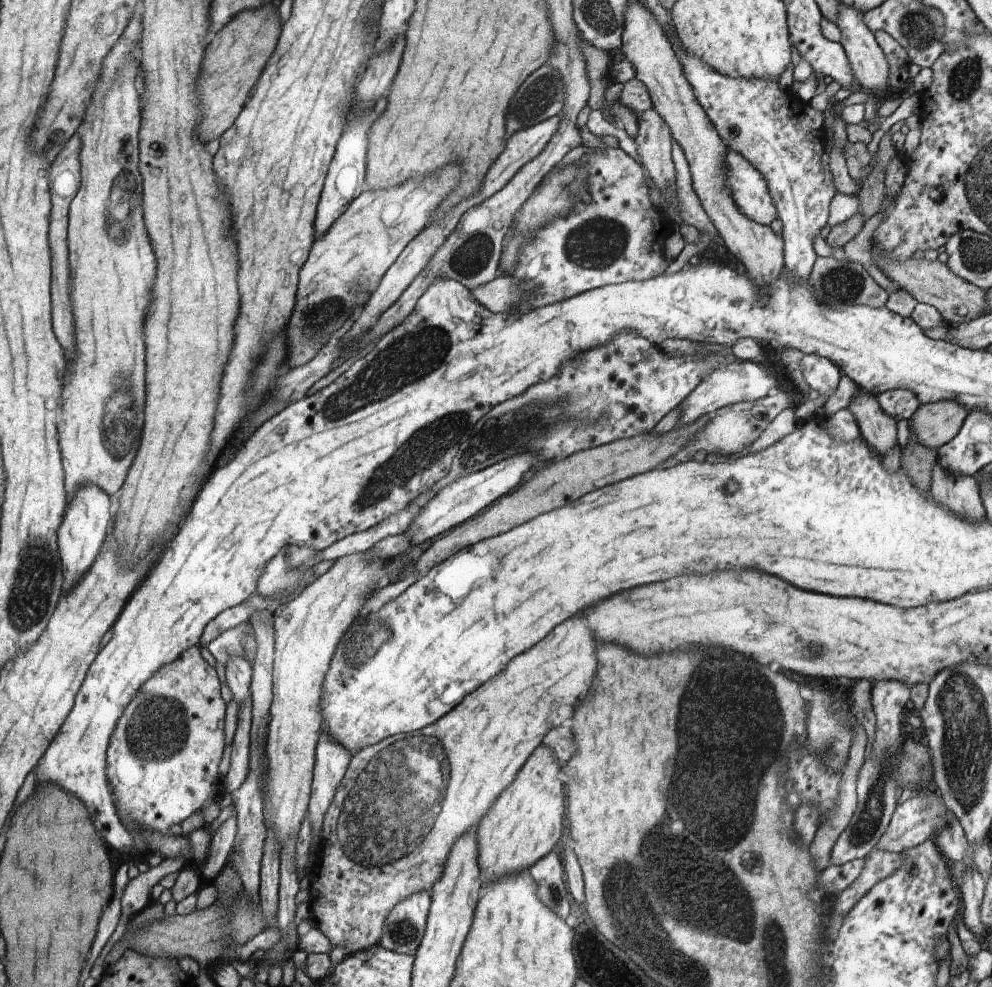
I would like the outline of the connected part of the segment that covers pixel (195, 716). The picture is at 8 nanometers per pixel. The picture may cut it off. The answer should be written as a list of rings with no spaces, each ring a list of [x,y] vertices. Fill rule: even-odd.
[[[199,645],[190,647],[188,651],[180,655],[180,658],[174,660],[173,663],[166,664],[160,668],[157,674],[146,680],[143,688],[134,695],[128,706],[125,708],[124,714],[118,719],[118,732],[113,732],[113,738],[110,739],[110,788],[114,796],[114,803],[117,807],[118,815],[122,819],[122,823],[133,834],[134,841],[137,842],[138,851],[143,854],[148,850],[148,846],[144,844],[142,836],[140,836],[140,828],[150,828],[166,834],[172,826],[184,822],[192,812],[202,810],[206,804],[212,802],[212,794],[218,790],[218,764],[222,758],[222,750],[224,750],[224,700],[220,696],[220,680],[216,670],[200,656]]]

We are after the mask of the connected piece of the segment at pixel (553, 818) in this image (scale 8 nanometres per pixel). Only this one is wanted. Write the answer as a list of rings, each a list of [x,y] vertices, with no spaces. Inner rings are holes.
[[[542,746],[518,772],[518,780],[497,798],[476,826],[480,844],[480,866],[486,882],[528,869],[549,854],[560,840],[564,828],[564,786],[558,780],[558,760],[552,750]]]

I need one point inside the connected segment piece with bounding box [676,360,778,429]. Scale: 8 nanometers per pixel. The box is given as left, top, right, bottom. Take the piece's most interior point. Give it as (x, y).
(741, 381)

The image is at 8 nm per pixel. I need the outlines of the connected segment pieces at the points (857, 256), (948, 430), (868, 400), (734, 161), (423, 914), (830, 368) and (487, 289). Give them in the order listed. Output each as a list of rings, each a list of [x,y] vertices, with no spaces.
[[[878,212],[872,216],[872,218],[868,218],[868,220],[864,221],[864,226],[862,226],[862,230],[849,240],[844,246],[844,252],[846,257],[850,261],[858,262],[866,268],[866,270],[872,275],[872,278],[876,280],[876,282],[888,291],[888,293],[892,293],[898,288],[893,281],[891,281],[887,275],[884,275],[877,268],[873,259],[871,258],[871,249],[872,249],[872,240],[874,231],[878,228],[879,224],[883,220],[883,213]]]
[[[941,400],[918,407],[908,420],[908,428],[922,446],[939,449],[960,432],[966,417],[966,408]]]
[[[858,390],[845,407],[854,414],[863,439],[878,454],[884,456],[889,449],[898,445],[896,420],[880,408],[876,394]]]
[[[729,150],[726,168],[733,197],[744,216],[764,226],[779,218],[768,182],[750,161],[740,152]]]
[[[431,891],[414,892],[402,900],[389,912],[380,944],[391,951],[414,954],[425,936],[431,906]]]
[[[807,354],[800,360],[804,380],[810,388],[817,390],[829,400],[834,400],[834,392],[842,378],[841,368],[826,357]]]
[[[509,276],[495,278],[488,284],[478,286],[473,296],[493,313],[508,313],[524,296],[522,289],[518,289],[515,279]]]

